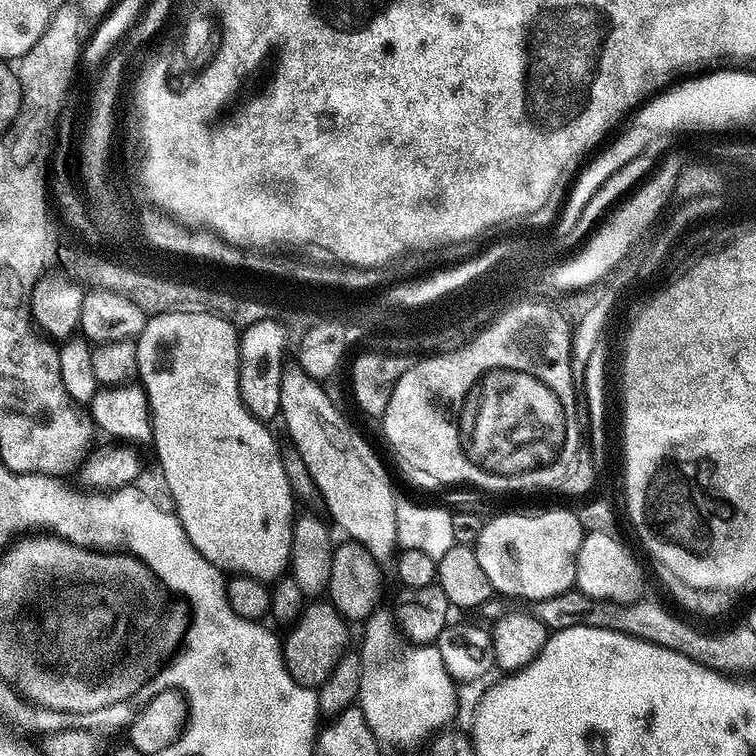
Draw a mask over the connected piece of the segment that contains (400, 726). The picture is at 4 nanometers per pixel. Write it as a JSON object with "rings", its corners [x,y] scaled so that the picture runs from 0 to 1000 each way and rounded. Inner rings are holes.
{"rings":[[[499,803],[479,825],[481,843],[474,853],[479,870],[479,907],[474,934],[504,985],[545,984],[549,979],[563,979],[571,970],[591,964],[597,959],[593,956],[603,947],[606,905],[590,886],[590,876],[585,876],[585,865],[578,860],[575,851],[546,851],[530,835],[525,811],[508,803]]]}

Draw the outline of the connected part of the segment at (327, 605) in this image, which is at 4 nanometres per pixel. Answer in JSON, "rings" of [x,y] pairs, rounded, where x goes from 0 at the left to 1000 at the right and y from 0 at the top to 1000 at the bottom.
{"rings":[[[423,796],[403,798],[402,808],[380,832],[381,843],[374,843],[373,856],[376,880],[381,882],[386,896],[396,905],[403,905],[406,910],[422,911],[423,906],[430,905],[437,897],[442,881],[447,881],[447,870],[452,870],[452,865],[462,856],[462,827],[438,796],[418,798]]]}

